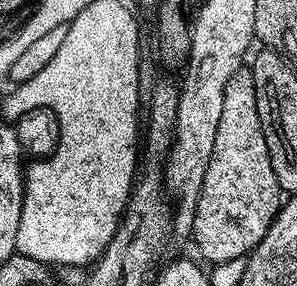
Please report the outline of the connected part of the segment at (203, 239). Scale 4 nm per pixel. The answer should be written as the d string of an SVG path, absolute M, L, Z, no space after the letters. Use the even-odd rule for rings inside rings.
M240 66L233 78L225 86L225 107L221 110L221 122L217 126L217 142L213 142L213 158L209 158L209 170L205 170L203 185L199 191L199 201L195 207L195 217L191 232L195 244L205 259L212 265L224 264L226 260L243 260L252 253L265 238L271 224L280 212L281 189L279 179L269 158L269 146L257 114L257 94L255 79L251 77L250 67Z

